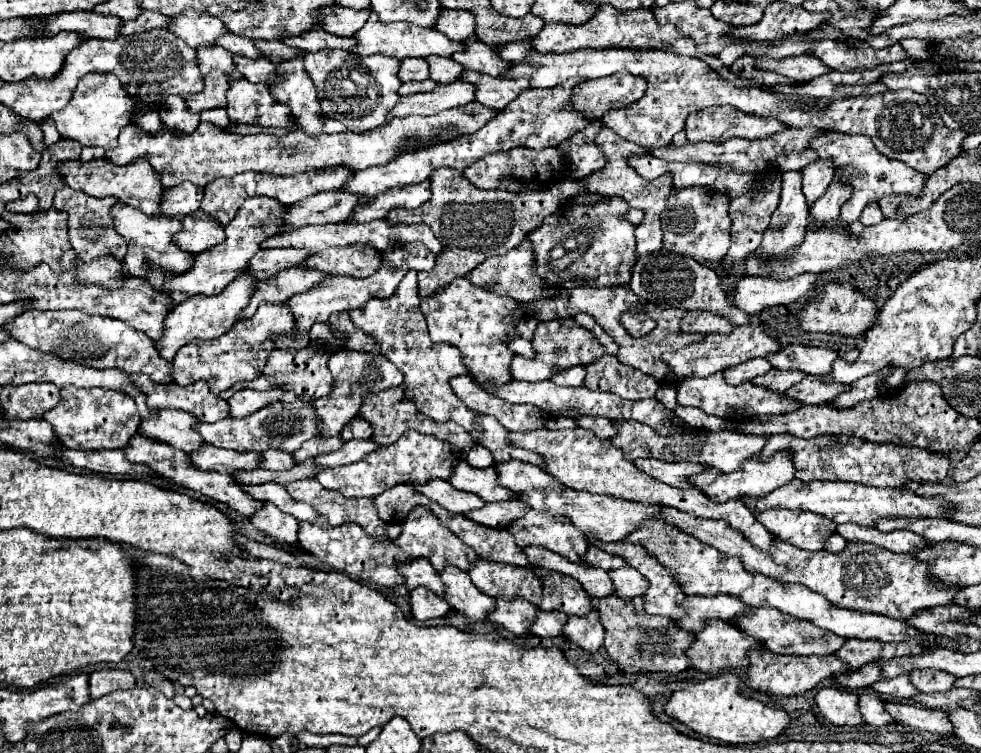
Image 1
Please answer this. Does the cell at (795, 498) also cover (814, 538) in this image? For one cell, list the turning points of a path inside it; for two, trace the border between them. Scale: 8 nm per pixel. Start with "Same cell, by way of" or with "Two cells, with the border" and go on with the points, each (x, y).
Two cells, with the border (755, 513), (776, 508), (805, 510), (826, 516), (826, 518), (833, 520), (837, 525)

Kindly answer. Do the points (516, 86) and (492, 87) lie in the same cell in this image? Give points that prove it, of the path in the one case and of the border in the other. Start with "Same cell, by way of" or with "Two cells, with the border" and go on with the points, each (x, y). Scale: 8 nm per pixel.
Same cell, by way of (504, 87)

